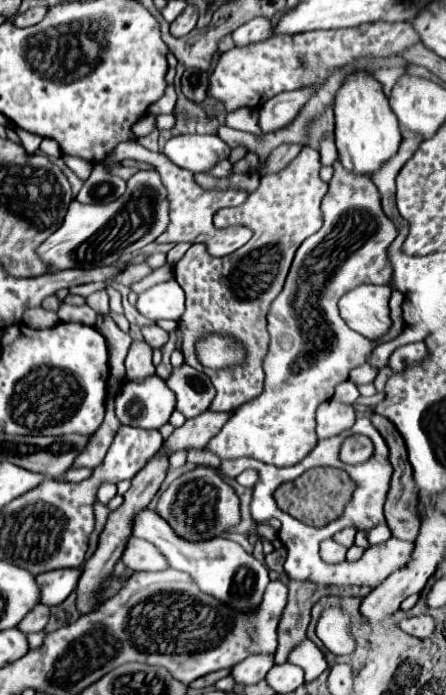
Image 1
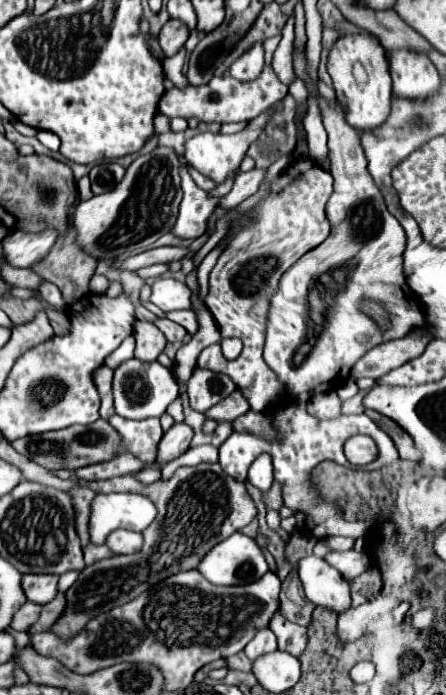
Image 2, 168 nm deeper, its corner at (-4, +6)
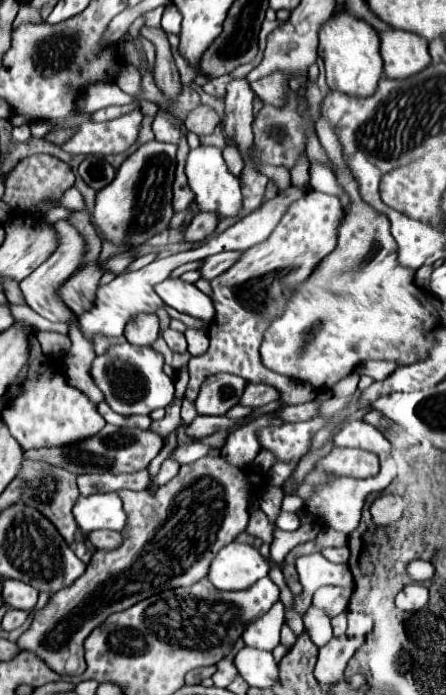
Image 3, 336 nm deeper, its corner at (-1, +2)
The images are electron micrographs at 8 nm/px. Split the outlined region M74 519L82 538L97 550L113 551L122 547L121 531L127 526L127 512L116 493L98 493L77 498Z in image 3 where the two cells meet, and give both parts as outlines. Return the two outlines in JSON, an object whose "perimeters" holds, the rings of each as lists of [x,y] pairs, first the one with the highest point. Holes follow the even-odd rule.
{"perimeters":[[[[116,493],[80,496],[72,511],[84,540],[97,530],[121,532],[127,526],[127,512]]],[[[97,530],[90,533],[88,540],[97,550],[113,551],[122,547],[123,535],[119,531]]]]}

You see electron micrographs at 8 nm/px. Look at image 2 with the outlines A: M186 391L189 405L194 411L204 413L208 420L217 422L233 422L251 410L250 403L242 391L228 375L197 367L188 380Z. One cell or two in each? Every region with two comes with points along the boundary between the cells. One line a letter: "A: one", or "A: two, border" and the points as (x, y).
A: two, border (236, 389), (220, 401), (204, 413)

